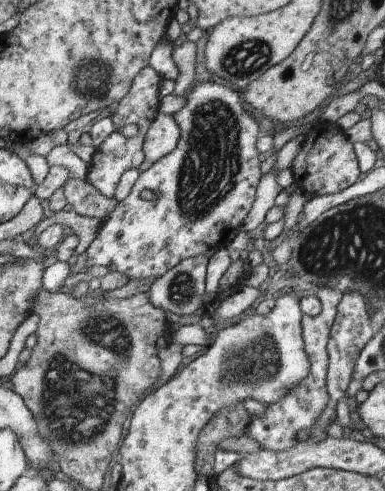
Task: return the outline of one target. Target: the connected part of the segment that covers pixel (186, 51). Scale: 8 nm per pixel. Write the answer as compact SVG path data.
M184 40L183 44L175 45L172 59L179 70L173 92L178 96L185 95L195 83L195 68L200 59L200 43Z

